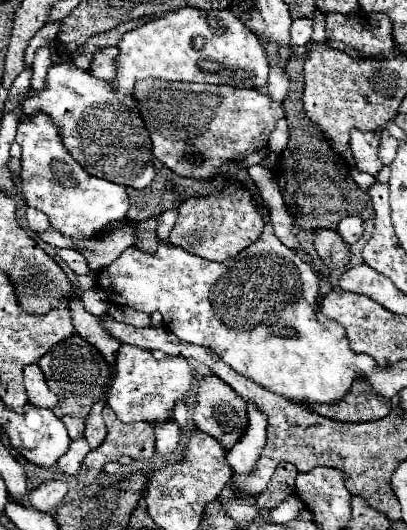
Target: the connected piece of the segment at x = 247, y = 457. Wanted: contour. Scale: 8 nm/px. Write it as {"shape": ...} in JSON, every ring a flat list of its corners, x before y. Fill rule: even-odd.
{"shape":[[247,402,247,418,249,426,239,442,227,450,227,462,231,464,235,474,249,474,255,470,255,462,259,452,265,446,265,430,267,430,267,414,259,410,253,402]]}

